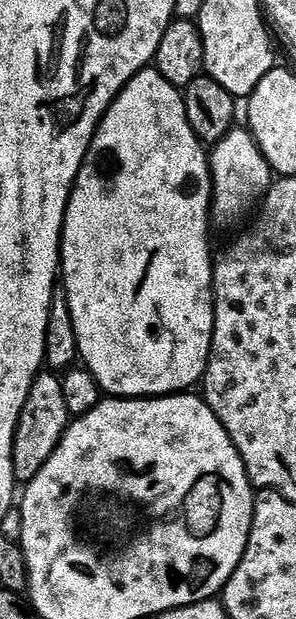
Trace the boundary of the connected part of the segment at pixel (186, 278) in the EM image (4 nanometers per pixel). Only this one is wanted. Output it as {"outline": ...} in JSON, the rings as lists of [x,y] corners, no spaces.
{"outline":[[[146,67],[141,72],[136,73],[125,88],[122,89],[109,109],[105,112],[105,118],[97,126],[97,134],[89,144],[89,153],[85,156],[85,161],[81,164],[81,170],[77,176],[77,181],[73,185],[73,194],[69,197],[69,206],[65,212],[65,229],[61,232],[61,267],[59,270],[60,280],[63,282],[66,291],[67,303],[70,307],[71,319],[74,323],[75,339],[77,340],[77,352],[84,368],[91,371],[91,375],[99,383],[102,394],[109,397],[169,397],[173,393],[183,393],[194,388],[193,384],[200,382],[205,375],[205,368],[209,362],[209,352],[213,342],[213,263],[215,253],[209,250],[209,229],[211,230],[211,210],[213,207],[213,173],[209,170],[210,154],[206,146],[201,144],[201,140],[191,131],[191,123],[187,123],[187,107],[182,90],[178,86],[167,83],[163,75],[156,67]]]}

